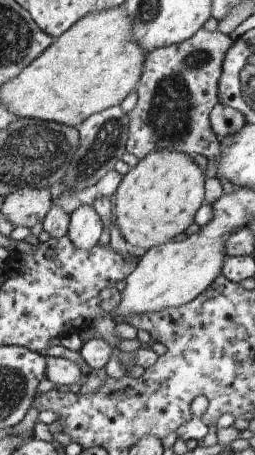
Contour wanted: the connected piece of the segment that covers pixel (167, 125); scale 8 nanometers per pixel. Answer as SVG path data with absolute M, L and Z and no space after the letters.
M201 28L199 31L196 31L191 38L185 39L185 41L181 41L181 43L157 47L153 49L153 51L147 52L147 55L145 55L144 70L141 71L140 82L137 83L136 87L137 102L129 113L130 135L128 139L128 153L132 153L137 159L144 158L145 155L152 151L159 151L159 149L175 149L175 151L183 151L183 153L187 153L187 155L191 155L191 157L193 157L193 155L201 155L207 159L205 175L209 178L217 177L219 161L217 157L220 154L221 146L219 145L219 138L213 133L213 129L211 129L211 125L209 125L209 121L207 121L207 115L209 115L209 112L213 109L215 103L217 103L217 97L215 97L217 91L215 91L215 89L217 89L217 77L219 77L219 73L223 73L221 71L221 59L224 59L224 55L232 47L232 42L228 35L218 32L217 30L209 32Z

